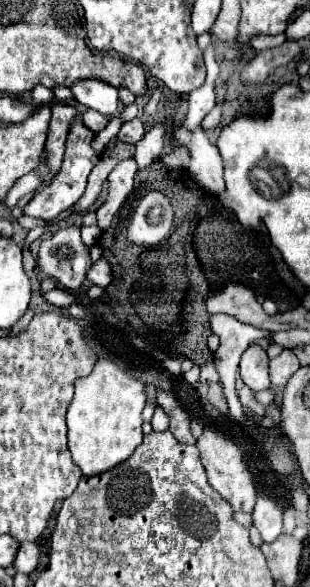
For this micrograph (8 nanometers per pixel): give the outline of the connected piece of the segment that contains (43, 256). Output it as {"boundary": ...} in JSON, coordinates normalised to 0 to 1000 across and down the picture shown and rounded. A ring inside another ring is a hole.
{"boundary":[[[206,385],[155,409],[135,409],[123,457],[219,494],[245,494],[271,480],[284,446],[277,422],[245,416],[245,385]]]}

